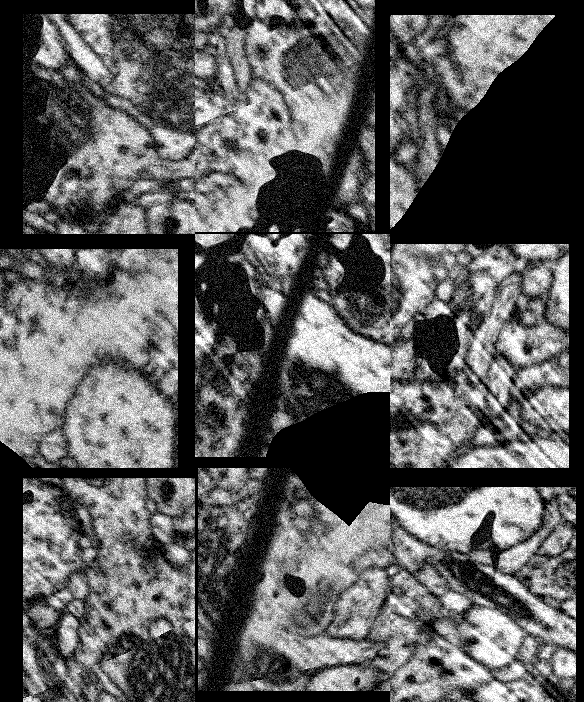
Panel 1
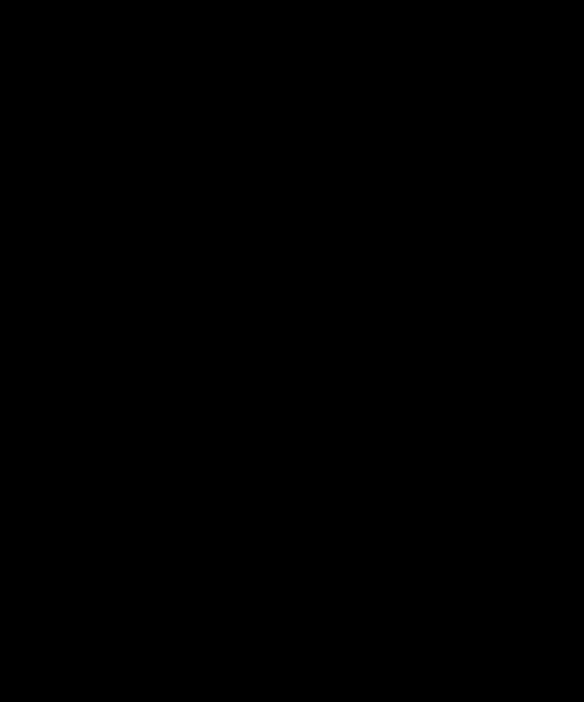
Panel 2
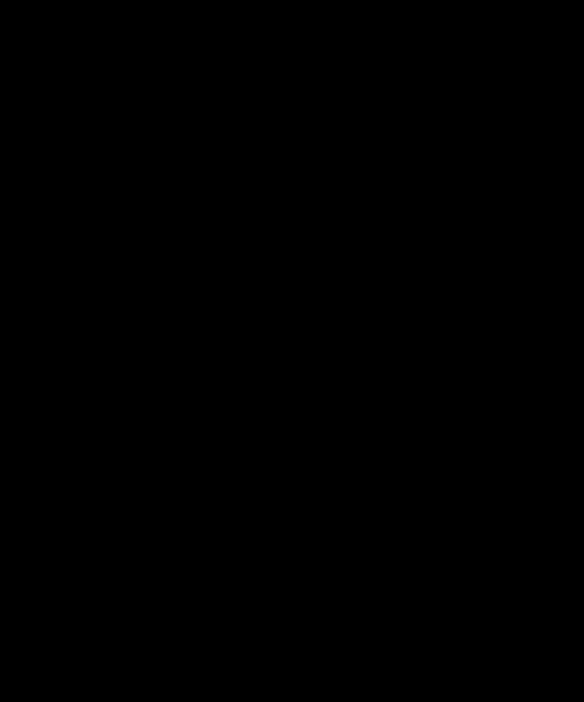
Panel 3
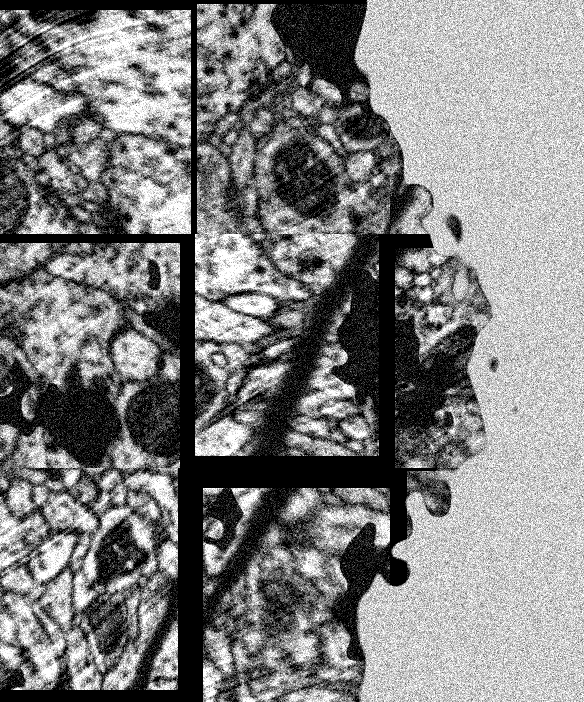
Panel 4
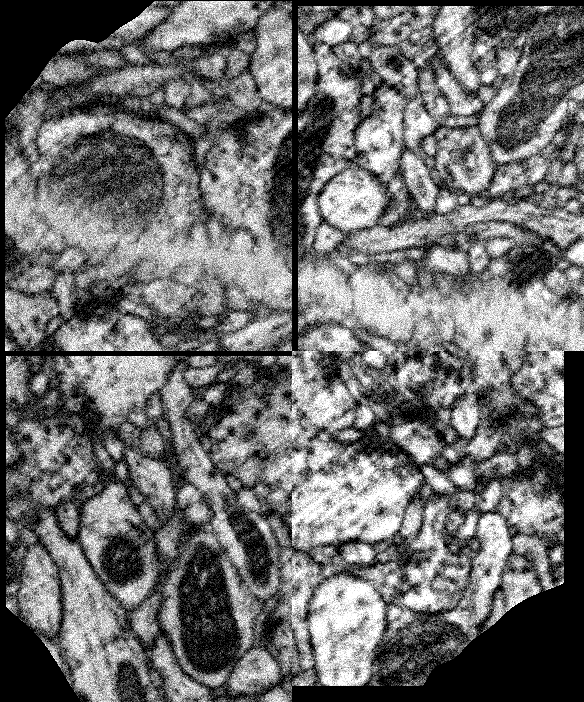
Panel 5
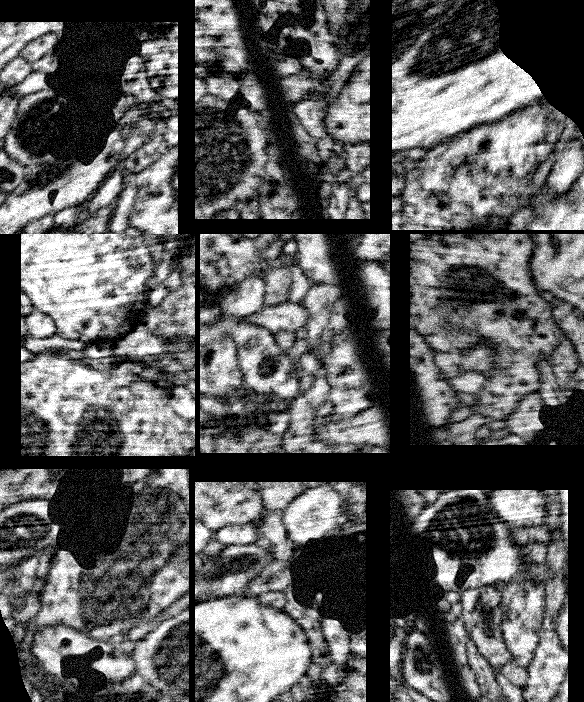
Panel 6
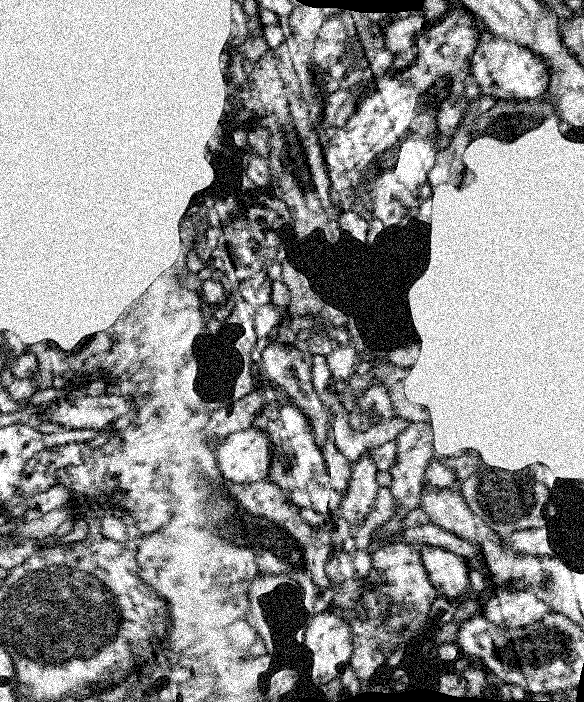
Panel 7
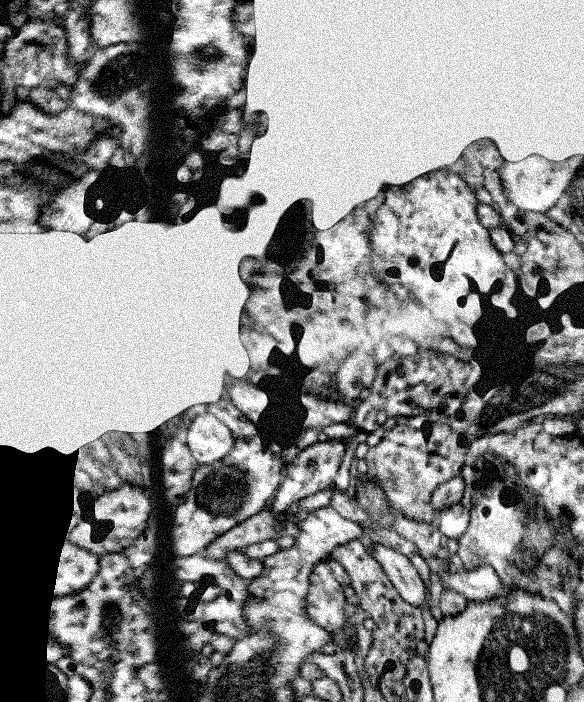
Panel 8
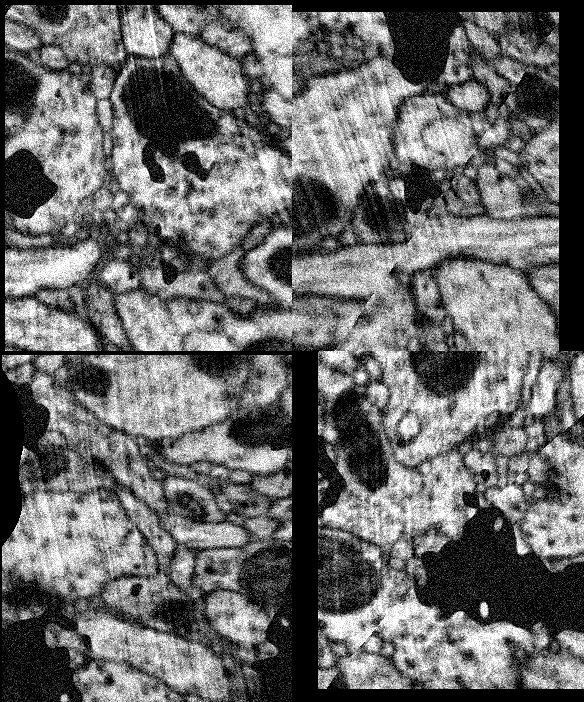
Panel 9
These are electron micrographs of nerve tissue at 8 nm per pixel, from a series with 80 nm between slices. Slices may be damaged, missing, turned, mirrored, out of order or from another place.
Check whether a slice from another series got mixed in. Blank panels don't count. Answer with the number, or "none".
9

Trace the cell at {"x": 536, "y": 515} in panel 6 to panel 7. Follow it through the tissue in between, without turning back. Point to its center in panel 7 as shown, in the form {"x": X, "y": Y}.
{"x": 448, "y": 571}

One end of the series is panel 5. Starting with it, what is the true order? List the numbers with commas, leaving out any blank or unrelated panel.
5, 7, 8, 4, 1, 6

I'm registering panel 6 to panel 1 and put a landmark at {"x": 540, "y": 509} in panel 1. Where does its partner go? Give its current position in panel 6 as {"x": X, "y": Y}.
{"x": 312, "y": 667}

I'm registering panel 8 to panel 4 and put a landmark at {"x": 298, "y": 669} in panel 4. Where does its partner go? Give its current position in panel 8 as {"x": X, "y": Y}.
{"x": 399, "y": 699}

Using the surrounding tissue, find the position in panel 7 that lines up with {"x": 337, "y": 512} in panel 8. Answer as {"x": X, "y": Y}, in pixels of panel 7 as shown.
{"x": 336, "y": 349}

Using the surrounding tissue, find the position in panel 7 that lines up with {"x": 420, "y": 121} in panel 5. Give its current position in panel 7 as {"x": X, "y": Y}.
{"x": 357, "y": 454}

